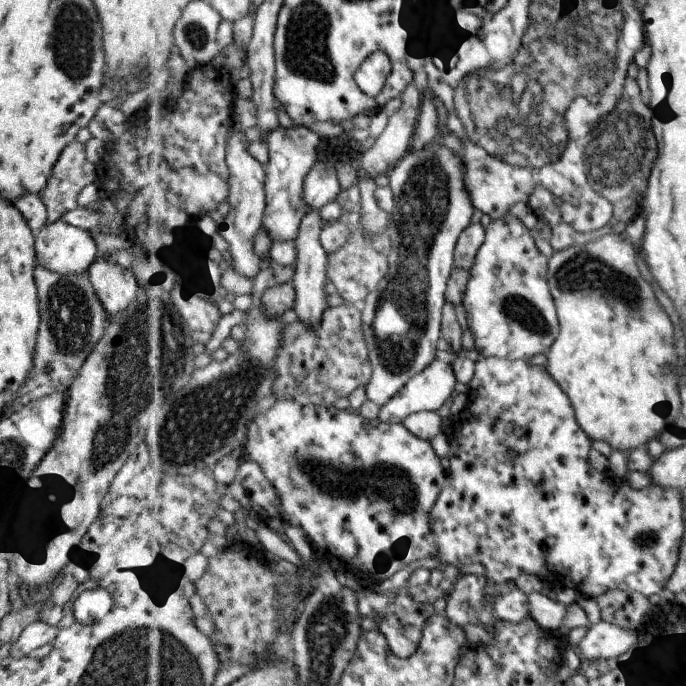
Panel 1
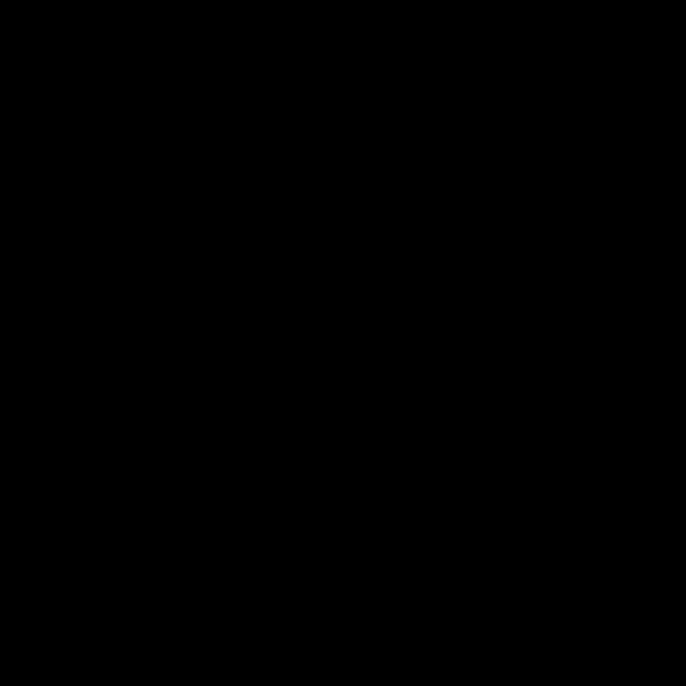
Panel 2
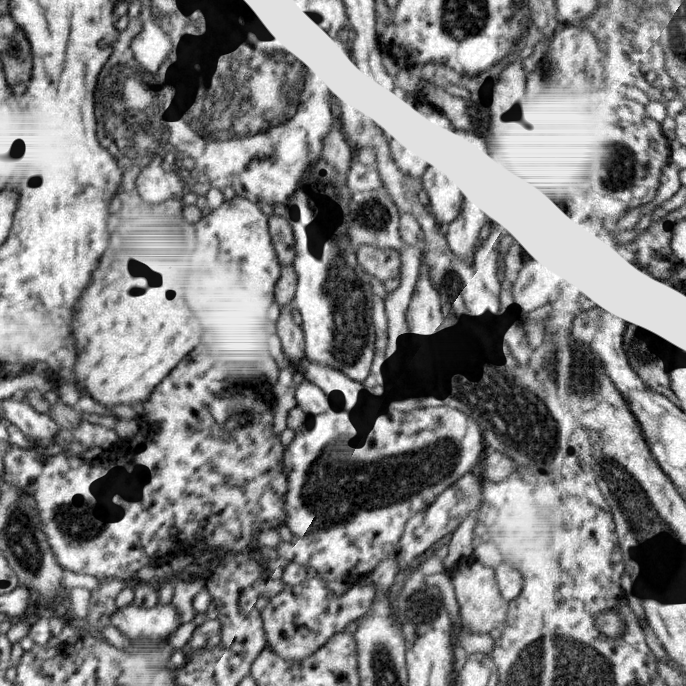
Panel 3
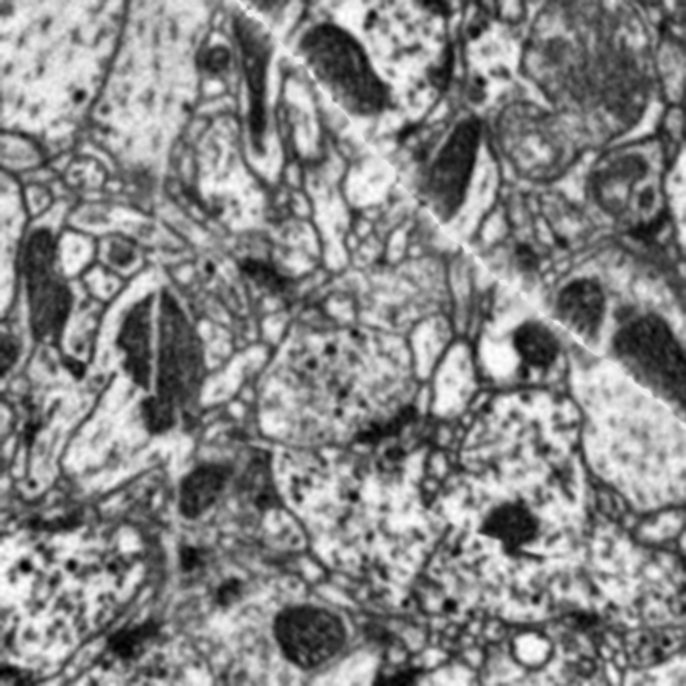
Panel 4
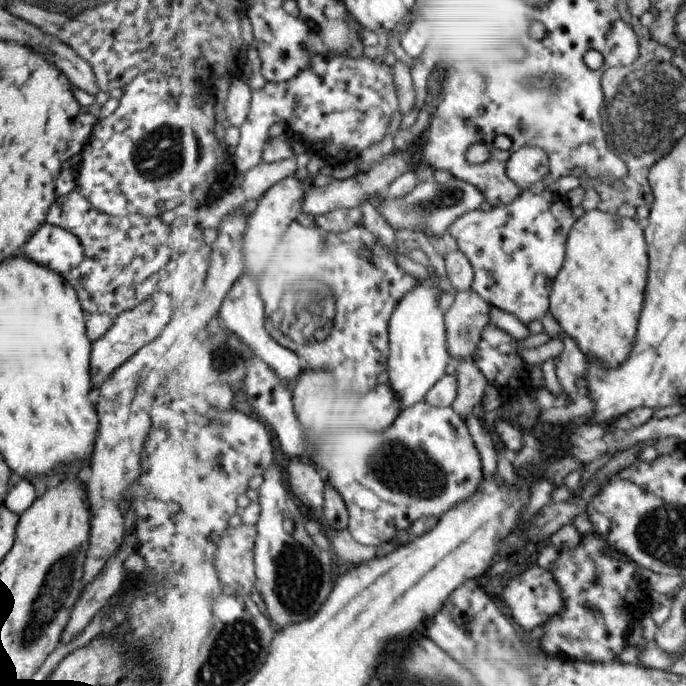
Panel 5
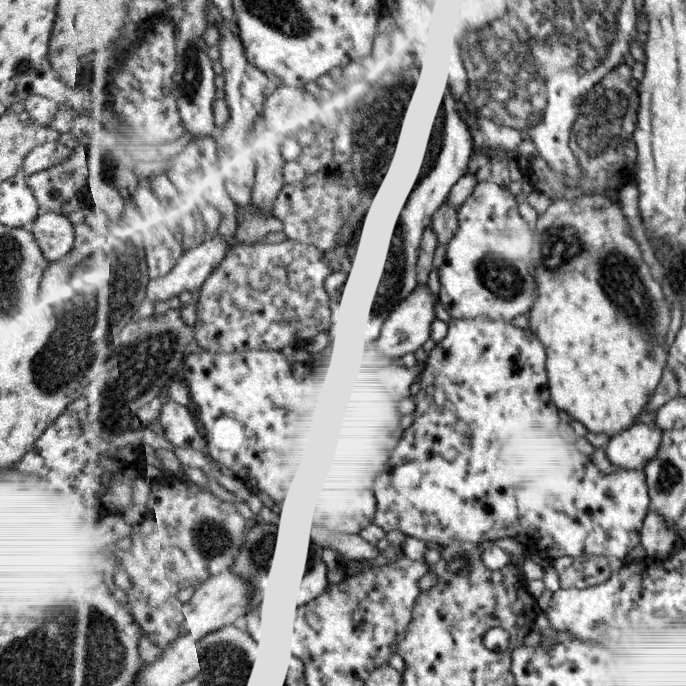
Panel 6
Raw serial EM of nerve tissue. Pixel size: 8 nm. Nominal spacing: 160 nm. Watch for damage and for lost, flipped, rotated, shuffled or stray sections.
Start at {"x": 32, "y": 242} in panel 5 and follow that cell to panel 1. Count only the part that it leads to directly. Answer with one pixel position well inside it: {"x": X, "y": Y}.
{"x": 59, "y": 247}

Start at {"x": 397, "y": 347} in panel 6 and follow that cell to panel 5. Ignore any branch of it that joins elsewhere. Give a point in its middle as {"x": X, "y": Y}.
{"x": 378, "y": 410}

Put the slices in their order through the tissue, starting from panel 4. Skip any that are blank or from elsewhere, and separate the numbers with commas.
4, 6, 1, 3, 5

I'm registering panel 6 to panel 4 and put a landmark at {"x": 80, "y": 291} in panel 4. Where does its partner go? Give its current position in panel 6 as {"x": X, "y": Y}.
{"x": 22, "y": 233}

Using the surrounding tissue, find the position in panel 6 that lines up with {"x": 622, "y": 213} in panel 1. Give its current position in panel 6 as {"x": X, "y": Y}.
{"x": 600, "y": 181}

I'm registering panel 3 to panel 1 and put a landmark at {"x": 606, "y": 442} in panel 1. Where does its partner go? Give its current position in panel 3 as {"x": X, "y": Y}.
{"x": 120, "y": 417}

